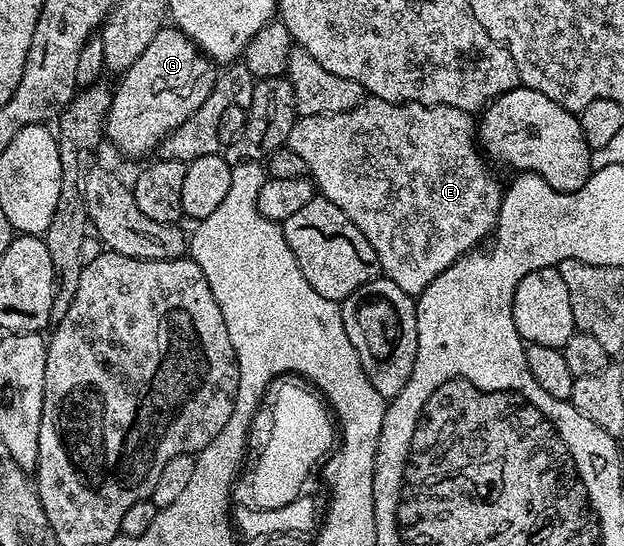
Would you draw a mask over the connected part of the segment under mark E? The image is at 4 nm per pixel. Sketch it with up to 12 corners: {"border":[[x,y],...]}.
{"border":[[367,96],[286,145],[417,295],[493,234],[471,114]]}

